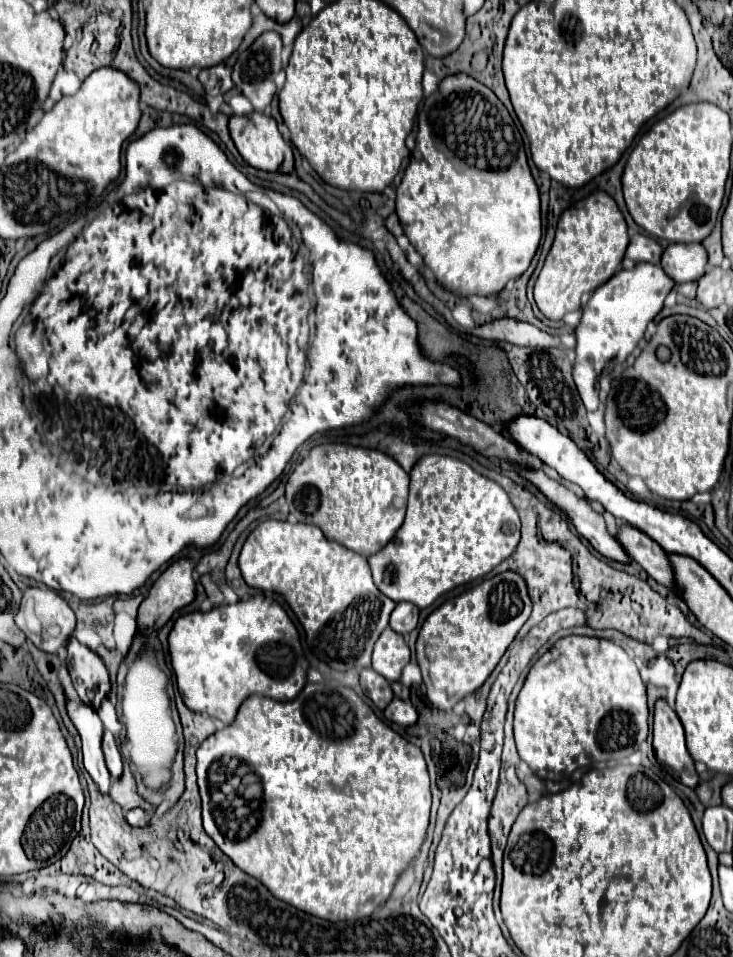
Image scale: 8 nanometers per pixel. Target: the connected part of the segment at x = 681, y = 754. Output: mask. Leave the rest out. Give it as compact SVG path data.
M658 699L656 705L654 705L654 751L656 751L656 759L660 763L666 763L670 765L678 775L680 775L680 781L688 787L696 787L698 785L698 773L694 769L694 761L686 749L686 743L684 743L684 729L682 729L682 723L676 715L676 711L666 703L666 699Z

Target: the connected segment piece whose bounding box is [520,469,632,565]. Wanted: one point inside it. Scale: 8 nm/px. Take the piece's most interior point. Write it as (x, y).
(589, 524)

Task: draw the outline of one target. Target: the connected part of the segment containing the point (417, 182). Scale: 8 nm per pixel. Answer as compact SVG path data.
M454 73L452 77L444 77L438 83L436 93L428 95L422 101L422 109L418 113L418 133L416 133L416 147L410 155L410 165L404 171L402 183L396 189L396 215L400 219L400 225L404 229L404 233L408 235L410 243L416 247L416 251L422 255L424 263L434 271L438 283L442 283L446 289L450 291L460 291L464 297L468 295L496 295L504 289L504 285L522 275L534 253L536 247L540 243L542 237L542 225L540 225L540 197L538 197L538 187L532 179L528 161L526 161L526 153L524 153L524 143L522 143L522 135L514 123L514 119L510 117L508 109L502 105L502 101L492 93L492 89L488 89L486 85L480 85L474 77L468 77L466 73Z

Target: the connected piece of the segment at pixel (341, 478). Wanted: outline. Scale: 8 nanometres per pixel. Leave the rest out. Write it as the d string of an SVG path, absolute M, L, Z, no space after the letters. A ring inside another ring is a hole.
M340 443L316 445L286 483L290 513L300 523L320 527L328 539L370 557L400 529L406 515L409 474L386 453Z

